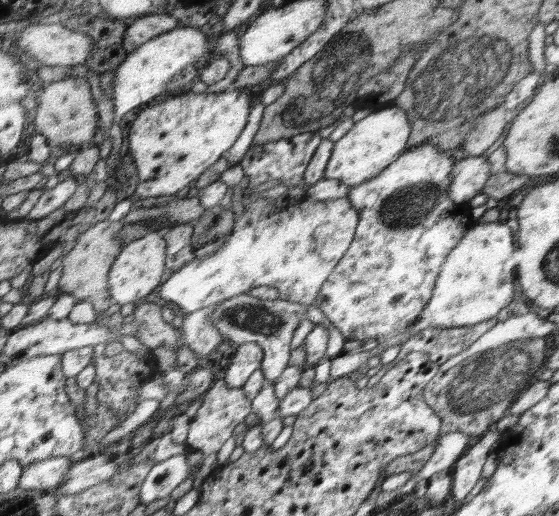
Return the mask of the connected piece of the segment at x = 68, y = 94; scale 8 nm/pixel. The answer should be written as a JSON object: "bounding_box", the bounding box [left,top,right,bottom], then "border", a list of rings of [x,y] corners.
{"bounding_box":[33,77,98,150],"border":[[[68,77],[45,85],[39,92],[42,94],[33,125],[36,133],[49,137],[49,148],[61,146],[69,150],[71,147],[81,147],[81,143],[87,143],[93,137],[98,125],[93,109],[93,95],[85,77]]]}

